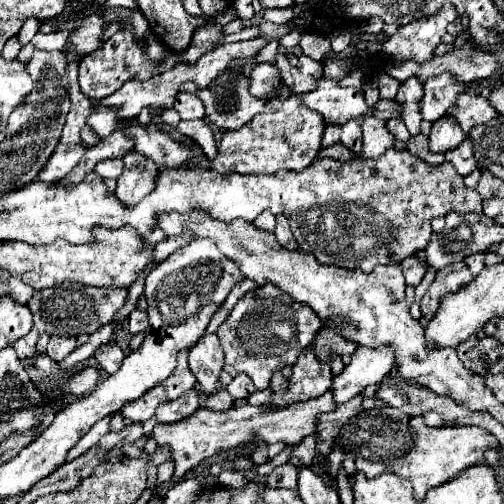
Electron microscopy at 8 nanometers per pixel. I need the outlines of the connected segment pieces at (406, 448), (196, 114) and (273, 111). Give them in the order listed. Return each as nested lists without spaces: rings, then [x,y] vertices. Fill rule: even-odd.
[[[374,408],[364,410],[362,416],[358,414],[342,426],[324,462],[330,462],[326,474],[332,480],[338,478],[340,466],[348,478],[354,478],[358,472],[366,476],[396,472],[398,476],[408,478],[416,492],[424,492],[460,476],[466,468],[474,466],[488,446],[496,446],[496,442],[478,426],[430,428],[424,426],[424,418],[408,418],[402,412],[392,412],[392,408]]]
[[[178,92],[174,110],[180,114],[182,120],[202,120],[204,118],[204,104],[196,94]]]
[[[298,96],[288,100],[270,100],[268,108],[258,114],[242,130],[222,134],[218,144],[218,156],[210,164],[212,170],[220,174],[240,172],[240,174],[276,174],[280,170],[304,170],[316,158],[322,146],[324,118],[314,110],[308,110]]]

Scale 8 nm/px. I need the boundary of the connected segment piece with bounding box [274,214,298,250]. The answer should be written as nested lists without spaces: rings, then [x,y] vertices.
[[[278,214],[276,220],[278,220],[278,226],[276,226],[276,230],[274,230],[274,236],[276,236],[278,244],[284,246],[284,248],[288,248],[288,250],[296,250],[298,244],[296,244],[296,238],[294,238],[294,234],[292,234],[292,230],[290,230],[290,224],[288,224],[286,216]]]

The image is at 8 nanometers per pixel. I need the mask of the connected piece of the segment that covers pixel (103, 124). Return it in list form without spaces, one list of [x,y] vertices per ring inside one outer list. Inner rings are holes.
[[[98,110],[88,116],[88,126],[92,126],[98,136],[110,136],[116,130],[116,110]]]

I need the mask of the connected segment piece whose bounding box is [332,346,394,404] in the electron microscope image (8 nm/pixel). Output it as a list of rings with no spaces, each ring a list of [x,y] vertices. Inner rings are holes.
[[[358,346],[352,354],[352,362],[338,374],[332,382],[332,392],[336,392],[336,404],[344,404],[350,398],[358,396],[364,388],[376,386],[382,378],[392,372],[394,364],[394,348],[364,348]]]

